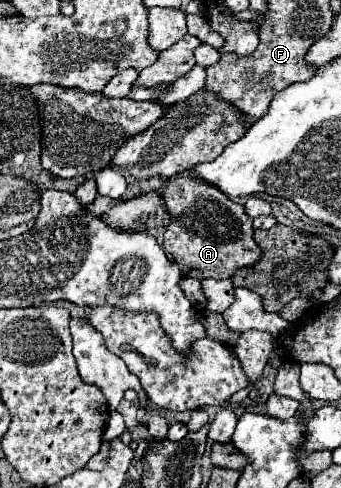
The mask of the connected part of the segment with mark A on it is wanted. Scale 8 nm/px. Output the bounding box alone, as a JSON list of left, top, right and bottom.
[161,176,261,278]

